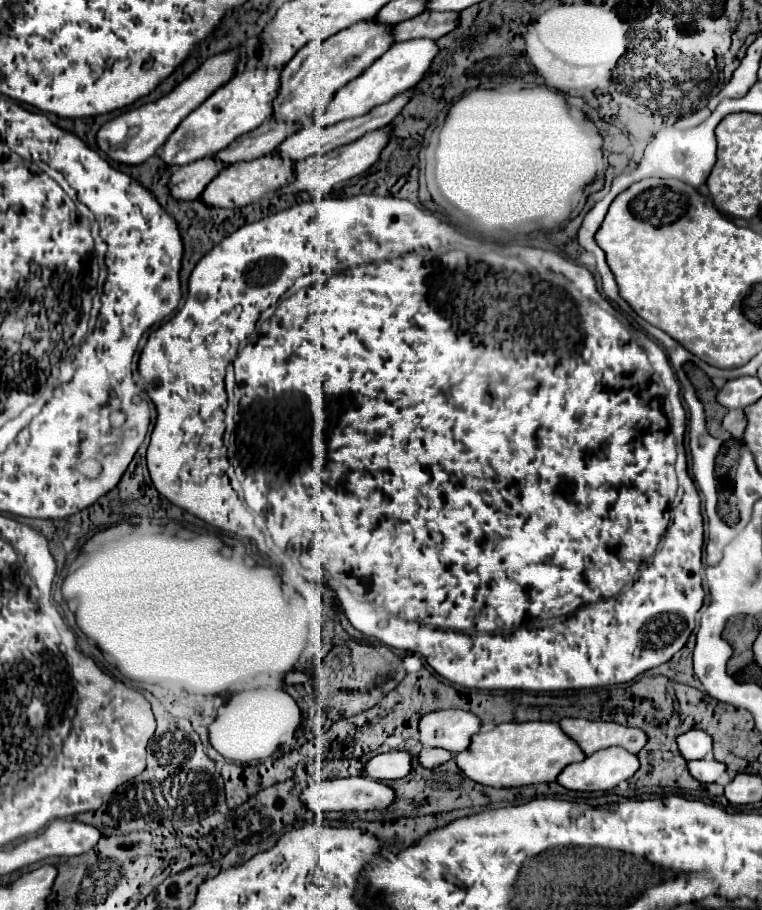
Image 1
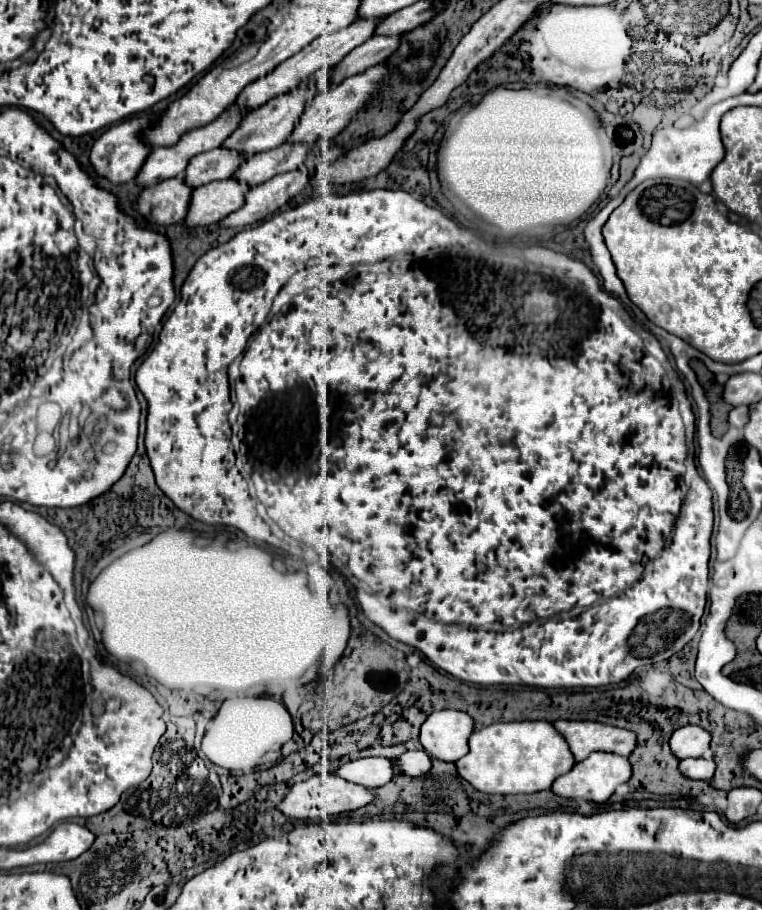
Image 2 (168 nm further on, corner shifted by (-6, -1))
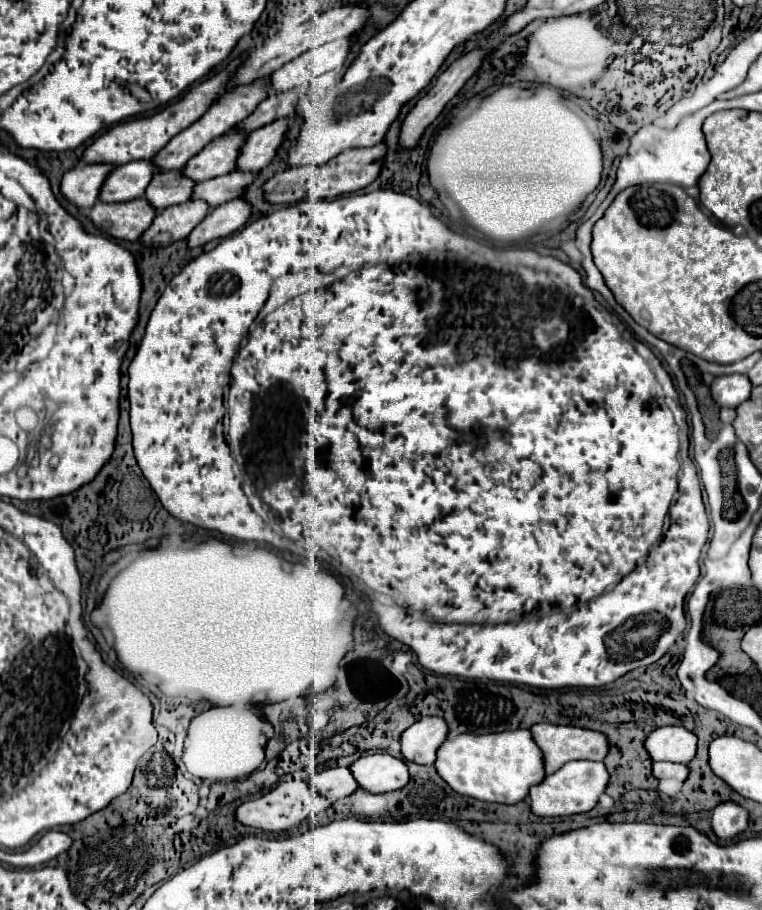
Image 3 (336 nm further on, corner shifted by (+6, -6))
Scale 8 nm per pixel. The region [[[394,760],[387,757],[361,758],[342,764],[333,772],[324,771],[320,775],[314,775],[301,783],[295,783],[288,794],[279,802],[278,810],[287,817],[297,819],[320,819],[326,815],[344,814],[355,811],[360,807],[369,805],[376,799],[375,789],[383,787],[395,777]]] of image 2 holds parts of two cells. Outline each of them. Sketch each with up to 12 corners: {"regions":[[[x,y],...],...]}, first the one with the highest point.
{"regions":[[[361,758],[335,775],[366,788],[395,777],[394,760]],[[324,771],[279,802],[287,817],[320,819],[369,805],[374,789]]]}

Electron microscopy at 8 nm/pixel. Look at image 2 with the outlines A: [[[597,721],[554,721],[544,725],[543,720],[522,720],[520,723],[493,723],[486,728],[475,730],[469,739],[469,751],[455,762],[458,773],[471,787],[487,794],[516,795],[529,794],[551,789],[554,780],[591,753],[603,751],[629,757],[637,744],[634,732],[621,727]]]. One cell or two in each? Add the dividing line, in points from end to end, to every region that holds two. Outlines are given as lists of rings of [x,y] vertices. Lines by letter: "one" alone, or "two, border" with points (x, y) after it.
A: two, border (553, 723), (553, 726), (566, 741), (576, 761)

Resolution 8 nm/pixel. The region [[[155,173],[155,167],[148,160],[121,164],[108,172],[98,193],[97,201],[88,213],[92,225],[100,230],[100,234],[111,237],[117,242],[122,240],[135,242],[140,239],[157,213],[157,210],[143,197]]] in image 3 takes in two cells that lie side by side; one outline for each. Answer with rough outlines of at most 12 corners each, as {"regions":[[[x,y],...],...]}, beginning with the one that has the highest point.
{"regions":[[[148,160],[115,166],[97,201],[142,198],[155,173]],[[142,198],[96,201],[88,217],[100,234],[135,242],[157,210]]]}

